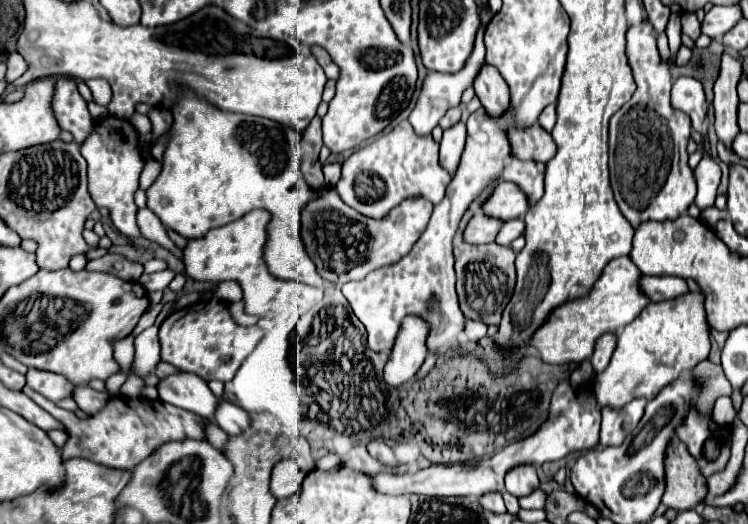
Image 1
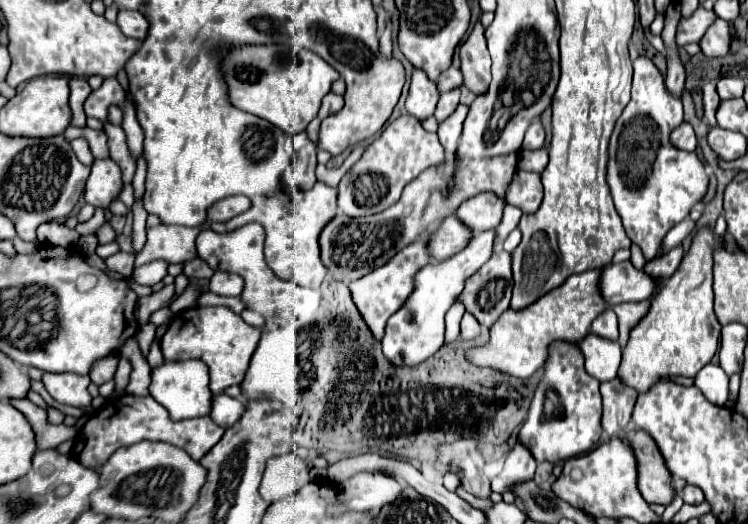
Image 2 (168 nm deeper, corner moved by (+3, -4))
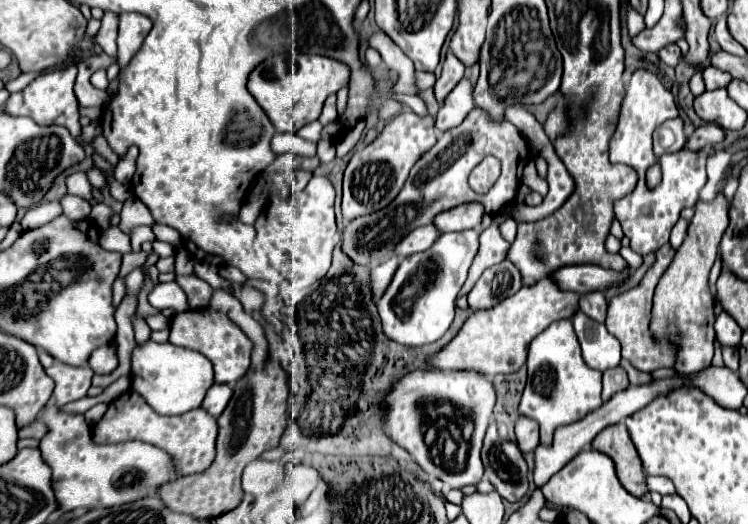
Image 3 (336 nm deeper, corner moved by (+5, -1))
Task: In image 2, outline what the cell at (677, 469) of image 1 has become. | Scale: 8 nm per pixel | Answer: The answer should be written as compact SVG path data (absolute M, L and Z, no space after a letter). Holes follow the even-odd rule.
M634 430L628 436L628 442L634 444L638 454L638 488L648 504L670 504L676 496L672 474L666 466L666 460L646 430Z

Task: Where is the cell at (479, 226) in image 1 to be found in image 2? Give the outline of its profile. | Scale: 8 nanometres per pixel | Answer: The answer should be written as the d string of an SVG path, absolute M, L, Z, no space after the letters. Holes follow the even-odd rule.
M454 212L430 234L430 254L436 262L452 258L466 248L466 242L470 242L472 236L472 230Z

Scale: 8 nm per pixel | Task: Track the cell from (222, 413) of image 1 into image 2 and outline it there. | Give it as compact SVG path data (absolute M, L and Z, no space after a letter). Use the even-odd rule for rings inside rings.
M218 394L214 400L212 400L212 412L210 412L210 418L222 426L222 428L230 428L234 426L244 414L244 404L240 400L234 400L226 394Z

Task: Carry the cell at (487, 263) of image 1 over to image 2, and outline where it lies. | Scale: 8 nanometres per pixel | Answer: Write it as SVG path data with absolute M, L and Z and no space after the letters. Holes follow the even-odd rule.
M498 250L476 274L466 280L464 290L458 294L456 300L462 302L466 306L466 312L470 312L482 326L490 328L498 320L498 316L510 308L512 284L512 258L506 250Z

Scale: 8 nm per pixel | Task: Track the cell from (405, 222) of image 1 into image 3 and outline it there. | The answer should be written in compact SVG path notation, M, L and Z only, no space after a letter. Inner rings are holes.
M474 107L460 125L440 133L436 145L416 161L406 185L388 207L366 217L358 217L346 225L342 233L346 255L354 263L378 265L394 255L396 243L412 229L430 225L438 213L464 203L480 203L488 215L500 213L500 209L508 207L514 201L522 171L530 159L532 151L526 139L510 121L496 121L488 115L488 111ZM486 155L500 159L502 173L486 195L478 195L468 187L468 175Z

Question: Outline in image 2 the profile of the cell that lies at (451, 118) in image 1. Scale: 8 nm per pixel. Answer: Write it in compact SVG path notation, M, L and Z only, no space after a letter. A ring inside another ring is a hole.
M458 90L442 94L442 98L440 98L440 102L438 102L438 110L436 110L434 118L436 118L438 122L444 122L444 120L446 120L446 118L456 110L456 108L458 108L458 98L460 98L460 92L458 92Z

